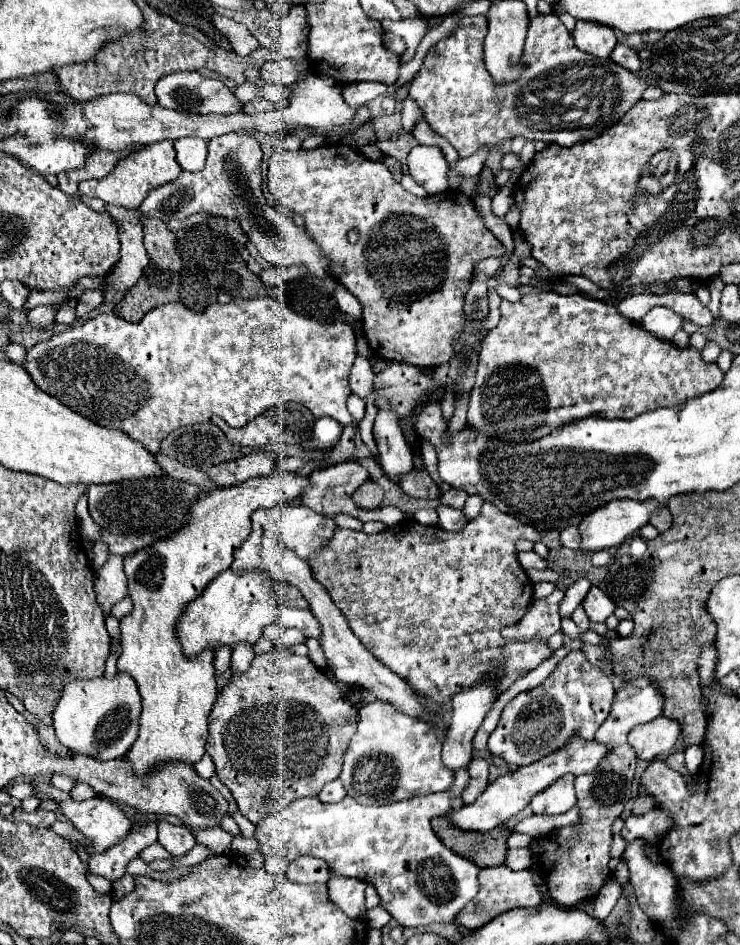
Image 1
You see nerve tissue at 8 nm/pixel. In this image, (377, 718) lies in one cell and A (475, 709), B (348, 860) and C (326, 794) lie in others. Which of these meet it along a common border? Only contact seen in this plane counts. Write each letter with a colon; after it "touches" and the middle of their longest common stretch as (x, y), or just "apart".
A: touches (441, 755)
B: touches (404, 799)
C: touches (344, 787)

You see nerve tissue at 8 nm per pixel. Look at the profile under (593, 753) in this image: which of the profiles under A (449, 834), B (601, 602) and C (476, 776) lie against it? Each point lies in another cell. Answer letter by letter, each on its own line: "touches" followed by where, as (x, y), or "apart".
A: touches (471, 830)
B: apart
C: touches (478, 795)

